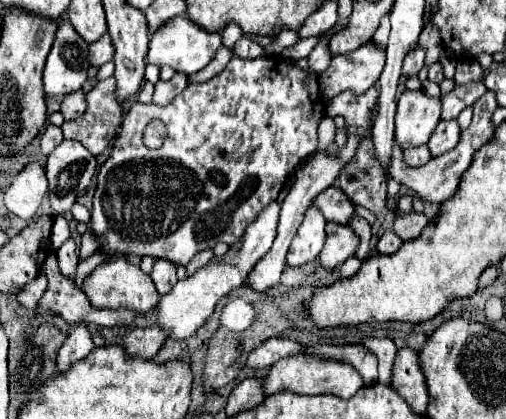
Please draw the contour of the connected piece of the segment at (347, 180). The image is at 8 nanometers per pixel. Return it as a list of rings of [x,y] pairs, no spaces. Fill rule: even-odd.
[[[371,137],[363,139],[355,157],[339,175],[341,189],[351,197],[355,205],[379,215],[387,203],[387,177],[381,163],[375,157]]]

